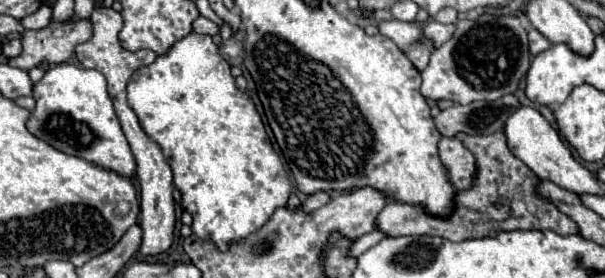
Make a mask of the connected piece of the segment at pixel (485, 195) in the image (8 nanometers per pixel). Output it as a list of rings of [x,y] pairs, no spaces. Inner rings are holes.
[[[502,131],[494,135],[456,135],[474,155],[478,173],[470,191],[460,191],[456,195],[456,211],[448,219],[432,217],[416,205],[404,203],[386,203],[384,209],[376,217],[376,227],[390,235],[436,235],[450,241],[466,241],[466,239],[480,239],[480,237],[494,237],[502,231],[518,231],[518,229],[550,229],[558,235],[574,235],[578,233],[576,223],[562,215],[550,201],[540,199],[536,195],[538,177],[520,161],[516,159],[508,145]]]

